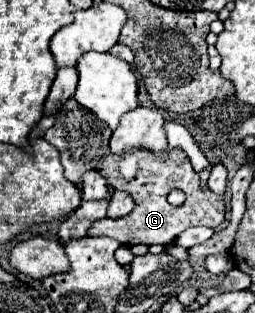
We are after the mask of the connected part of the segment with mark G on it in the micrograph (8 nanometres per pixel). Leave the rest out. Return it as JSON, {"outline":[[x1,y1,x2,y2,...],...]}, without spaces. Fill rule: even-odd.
{"outline":[[136,149,126,155,108,155,108,157,126,157,126,159,106,159,100,167,106,181,118,191,126,191,132,195,136,207,132,213,120,219,103,218,90,225,88,235,98,237,106,235,116,239,122,245,170,245,182,231,188,227,210,227,216,229,224,221,224,195,214,195,208,187,200,185,200,175,190,165,186,153,182,149,168,149,166,159,156,159,152,153],[172,189,180,189,186,193,186,201,182,207,172,207,166,201,166,195]]}

